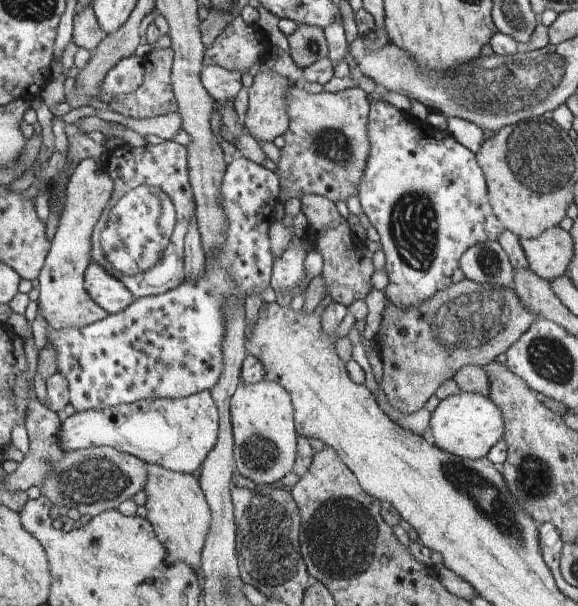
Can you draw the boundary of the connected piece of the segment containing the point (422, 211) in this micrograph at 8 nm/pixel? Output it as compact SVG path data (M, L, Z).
M380 99L369 109L368 133L372 151L358 196L383 245L388 275L384 295L394 309L416 309L435 293L453 284L450 277L458 269L460 257L472 245L496 241L505 227L490 205L486 179L475 153L458 143L447 131L437 130L426 121L417 120Z

